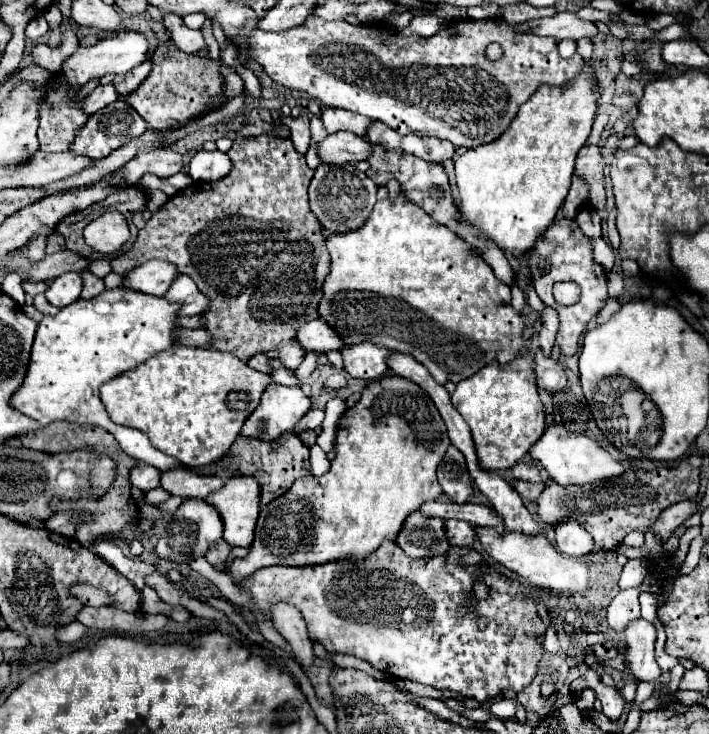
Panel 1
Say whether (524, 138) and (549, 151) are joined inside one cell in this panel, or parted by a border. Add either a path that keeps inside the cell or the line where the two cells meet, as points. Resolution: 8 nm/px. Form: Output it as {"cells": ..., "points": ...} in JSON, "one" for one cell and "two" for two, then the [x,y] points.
{"cells":"one","points":[[530,154]]}

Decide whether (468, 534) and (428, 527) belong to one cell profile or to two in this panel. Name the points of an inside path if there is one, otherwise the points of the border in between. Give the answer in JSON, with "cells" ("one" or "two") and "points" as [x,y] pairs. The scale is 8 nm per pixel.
{"cells":"two","points":[[445,522],[445,532],[452,547]]}

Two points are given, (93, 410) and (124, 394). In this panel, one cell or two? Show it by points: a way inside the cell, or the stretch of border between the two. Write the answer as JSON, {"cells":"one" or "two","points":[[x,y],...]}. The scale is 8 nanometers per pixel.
{"cells":"two","points":[[146,361],[133,371],[128,371],[104,383],[100,389],[102,403],[105,405],[110,419],[116,425],[123,425],[124,427],[140,431]]}

